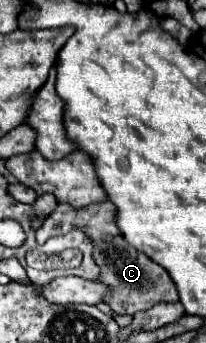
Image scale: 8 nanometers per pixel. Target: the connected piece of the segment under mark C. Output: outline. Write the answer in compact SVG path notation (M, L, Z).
M110 201L94 203L84 209L72 209L70 205L60 203L44 219L44 225L36 231L36 241L38 241L38 245L44 245L50 237L66 235L72 229L80 229L96 245L94 261L96 261L96 265L100 265L100 277L96 281L110 287L110 293L108 293L108 297L104 297L104 303L108 303L114 313L134 315L138 311L146 311L146 309L154 307L156 303L178 301L178 291L176 291L176 285L174 285L172 277L168 275L168 271L162 265L150 261L148 255L130 247L124 241L124 237L120 237L120 229L116 229L116 207Z

